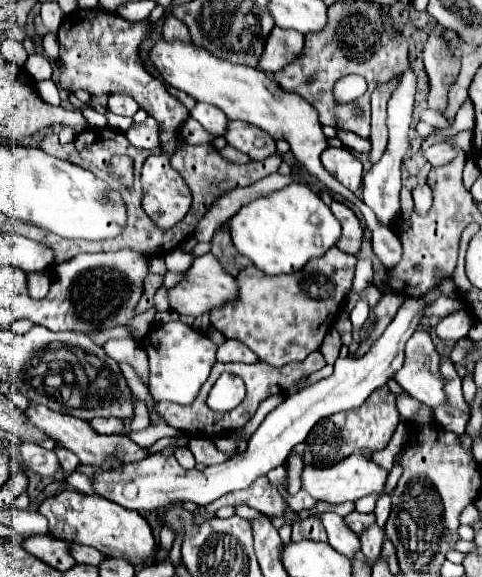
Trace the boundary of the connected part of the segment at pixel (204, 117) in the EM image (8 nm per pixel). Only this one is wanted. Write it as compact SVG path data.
M197 103L195 109L191 111L191 117L197 119L213 137L223 137L229 125L227 115L221 109L207 103Z

